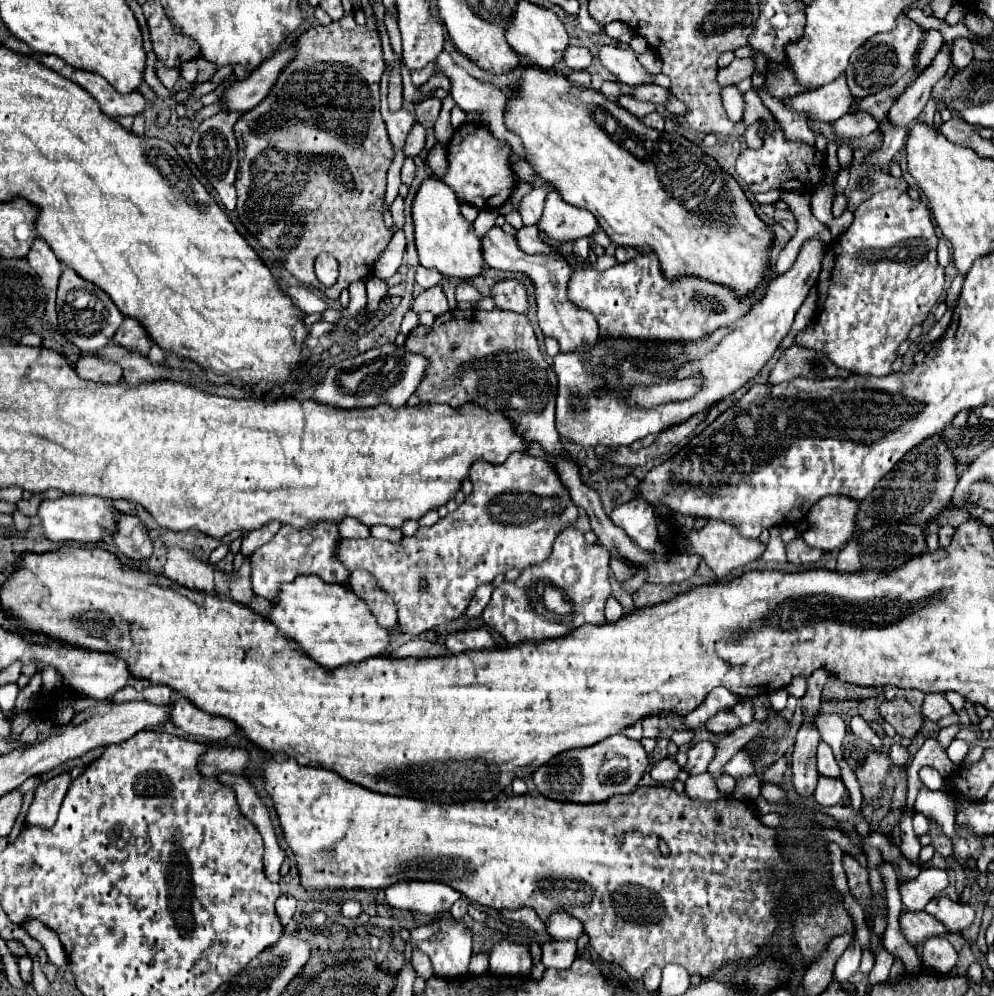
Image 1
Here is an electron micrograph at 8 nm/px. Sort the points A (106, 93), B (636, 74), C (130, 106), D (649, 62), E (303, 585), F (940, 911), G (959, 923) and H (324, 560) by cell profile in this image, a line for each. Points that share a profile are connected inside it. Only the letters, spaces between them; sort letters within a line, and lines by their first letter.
A C
B
D
E
F G
H

